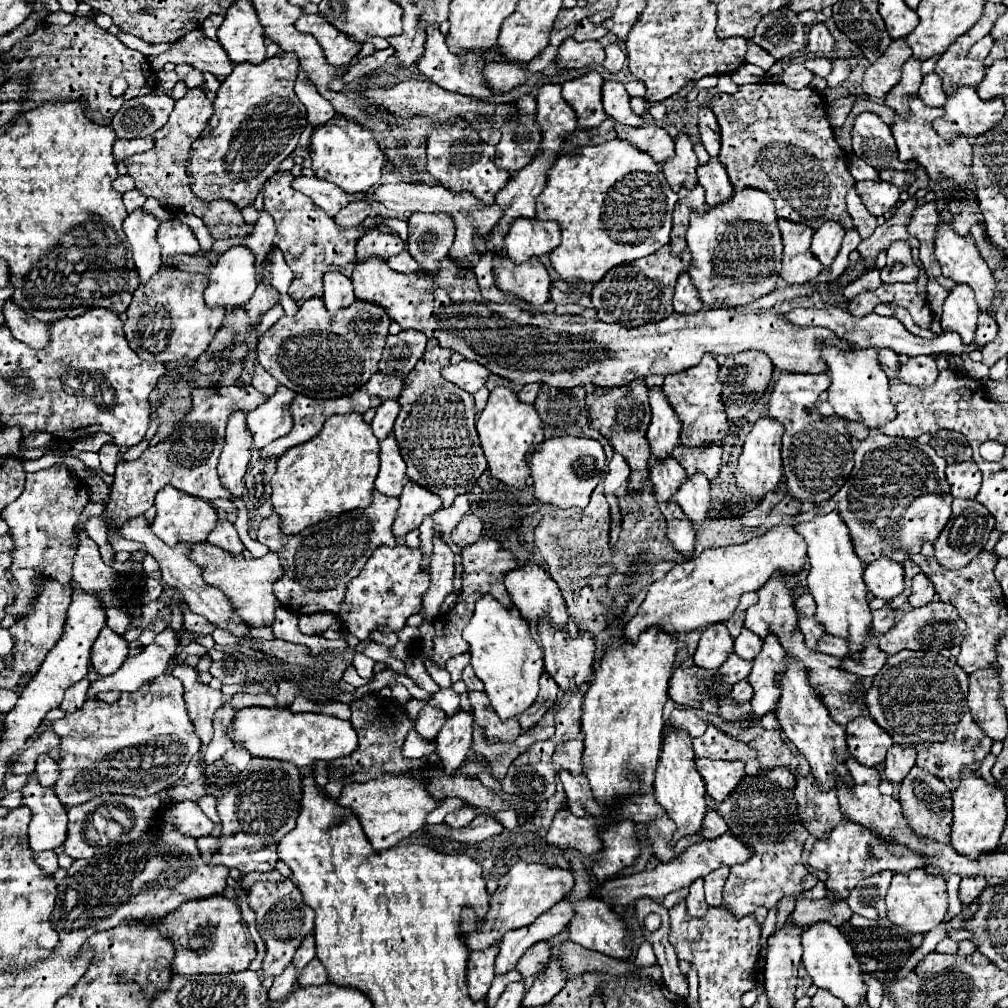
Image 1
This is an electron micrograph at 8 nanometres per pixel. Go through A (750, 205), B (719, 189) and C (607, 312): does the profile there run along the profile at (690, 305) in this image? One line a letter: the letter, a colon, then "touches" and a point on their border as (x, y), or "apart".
A: touches (695, 289)
B: apart
C: touches (673, 290)

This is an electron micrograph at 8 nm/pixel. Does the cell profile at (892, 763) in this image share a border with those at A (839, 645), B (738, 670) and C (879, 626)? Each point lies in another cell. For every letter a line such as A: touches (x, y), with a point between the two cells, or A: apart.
A: apart
B: apart
C: apart

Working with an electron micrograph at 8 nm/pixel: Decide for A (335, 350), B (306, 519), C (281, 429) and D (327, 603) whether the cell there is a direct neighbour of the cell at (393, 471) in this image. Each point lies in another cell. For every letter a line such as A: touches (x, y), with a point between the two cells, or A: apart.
A: apart
B: touches (379, 465)
C: apart
D: touches (385, 495)

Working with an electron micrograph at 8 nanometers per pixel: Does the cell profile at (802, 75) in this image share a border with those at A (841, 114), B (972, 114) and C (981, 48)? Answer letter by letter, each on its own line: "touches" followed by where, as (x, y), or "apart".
A: apart
B: apart
C: apart

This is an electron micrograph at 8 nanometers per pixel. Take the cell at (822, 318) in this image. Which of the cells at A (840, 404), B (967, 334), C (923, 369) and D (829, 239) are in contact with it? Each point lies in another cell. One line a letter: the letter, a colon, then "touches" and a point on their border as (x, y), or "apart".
A: touches (865, 347)
B: touches (960, 337)
C: touches (923, 354)
D: apart

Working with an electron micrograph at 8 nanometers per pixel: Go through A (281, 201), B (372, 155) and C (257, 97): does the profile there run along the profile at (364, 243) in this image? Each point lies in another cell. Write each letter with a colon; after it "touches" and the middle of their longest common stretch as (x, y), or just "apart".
A: touches (357, 242)
B: apart
C: apart

